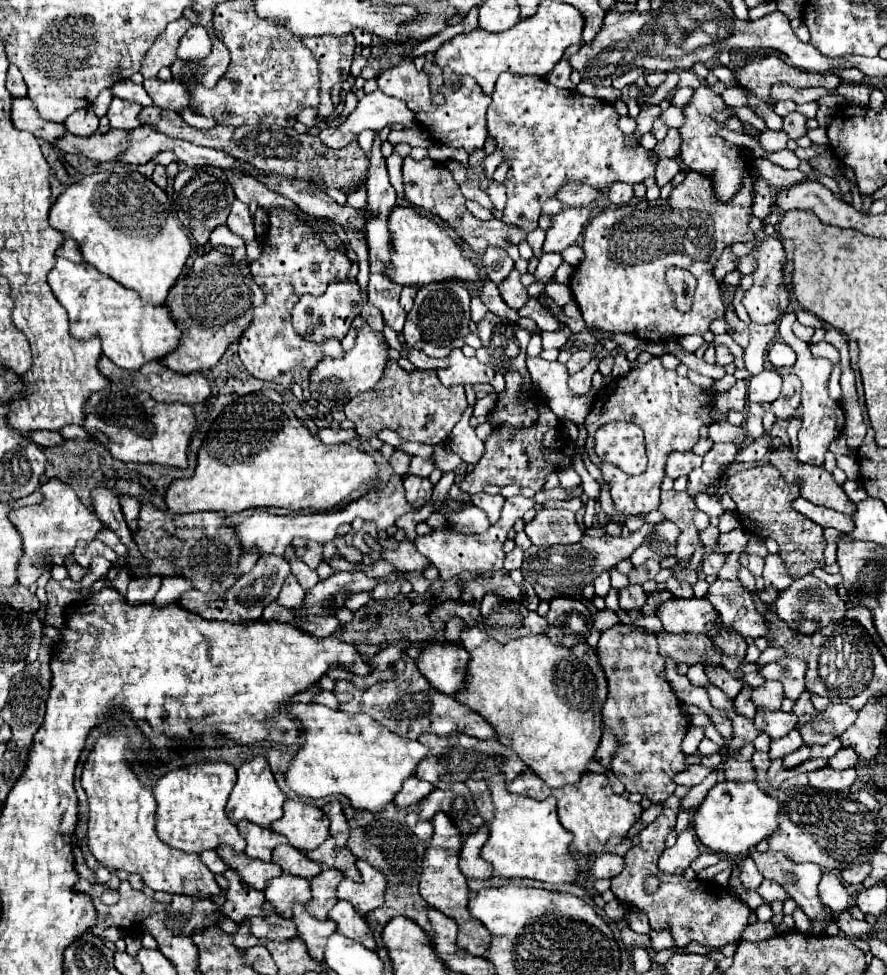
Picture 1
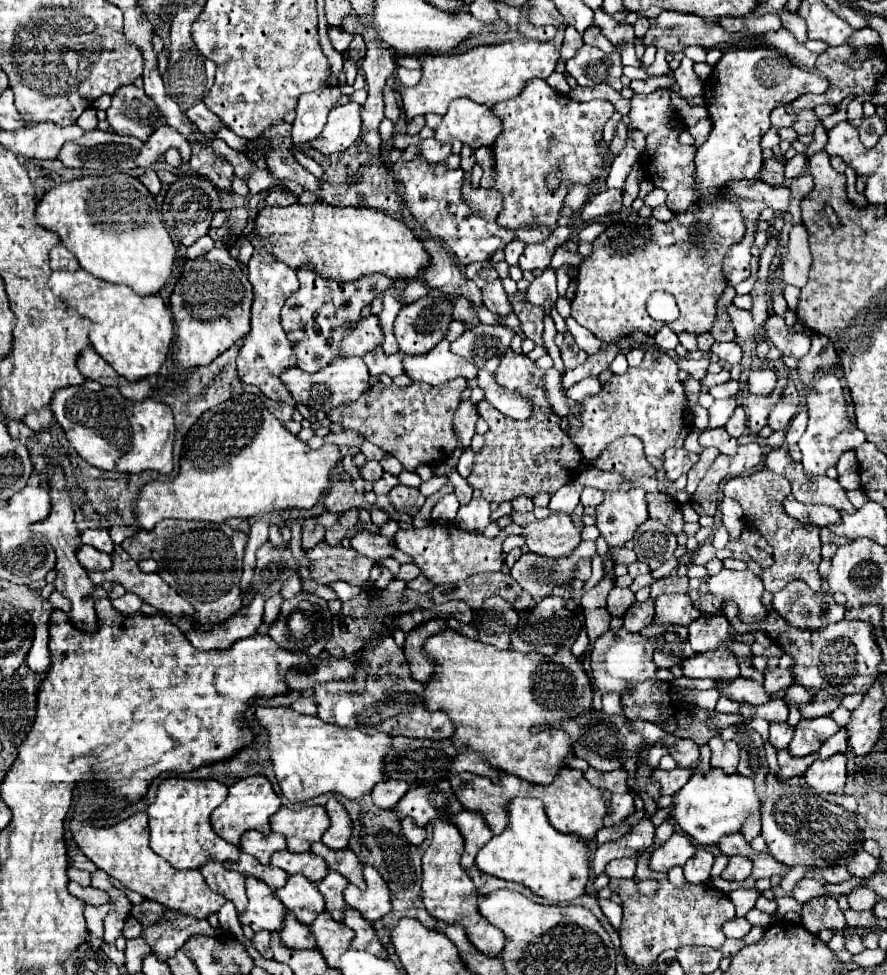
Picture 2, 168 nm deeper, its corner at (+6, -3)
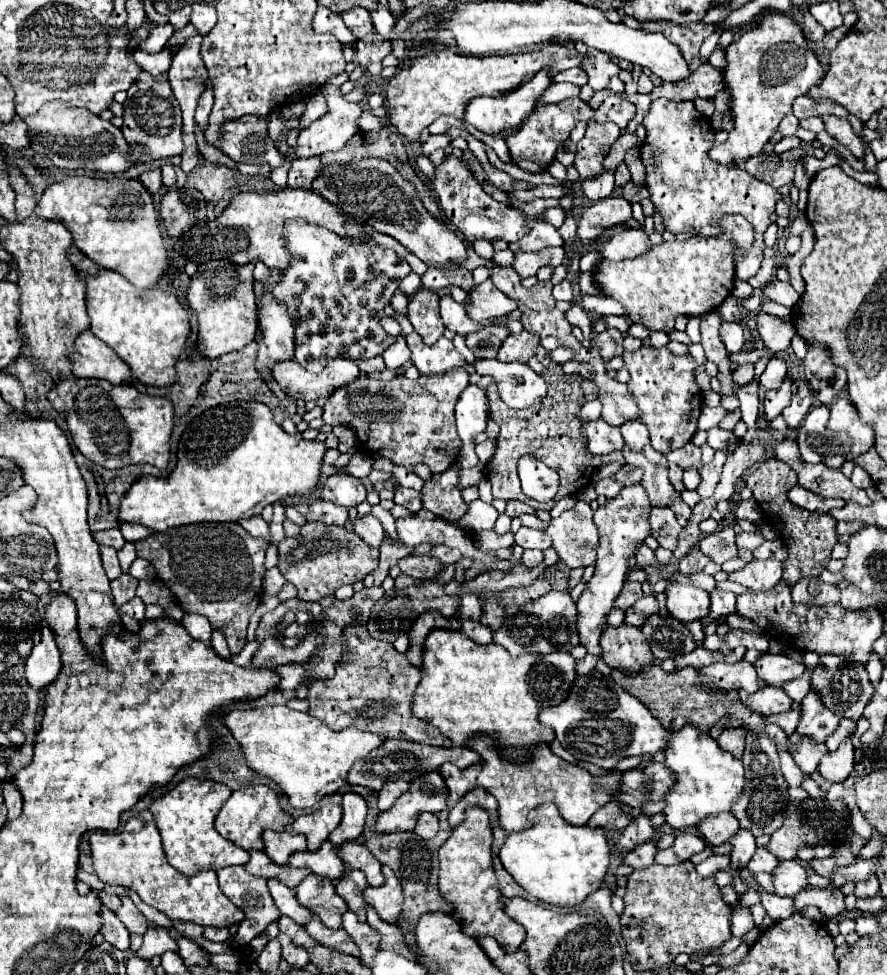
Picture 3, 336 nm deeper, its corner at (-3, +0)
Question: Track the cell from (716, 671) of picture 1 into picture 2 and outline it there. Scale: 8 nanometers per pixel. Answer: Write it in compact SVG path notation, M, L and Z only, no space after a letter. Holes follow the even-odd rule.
M715 648L703 654L697 654L681 664L687 678L711 678L715 682L727 682L739 678L739 664L729 648Z

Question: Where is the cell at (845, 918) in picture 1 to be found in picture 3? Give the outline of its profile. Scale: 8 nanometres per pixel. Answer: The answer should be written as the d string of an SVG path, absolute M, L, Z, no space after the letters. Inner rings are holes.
M802 889L796 897L794 897L794 903L796 903L796 911L802 911L806 905L814 905L818 907L828 919L830 917L836 917L844 911L844 893L840 889Z

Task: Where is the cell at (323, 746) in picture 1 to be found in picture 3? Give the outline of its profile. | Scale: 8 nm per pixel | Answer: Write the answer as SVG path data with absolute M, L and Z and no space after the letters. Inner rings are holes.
M286 705L230 711L222 717L222 723L240 745L246 765L272 779L296 809L310 809L324 795L336 793L342 785L346 785L346 775L354 761L364 759L372 749L382 745L382 739L374 733L358 729L332 731L320 719L314 719L308 713L292 711Z

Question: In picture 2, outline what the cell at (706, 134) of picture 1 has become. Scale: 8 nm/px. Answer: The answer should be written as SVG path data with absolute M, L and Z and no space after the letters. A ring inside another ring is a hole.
M697 122L695 126L689 128L689 134L695 138L695 148L699 148L707 140L709 132L711 132L711 122Z

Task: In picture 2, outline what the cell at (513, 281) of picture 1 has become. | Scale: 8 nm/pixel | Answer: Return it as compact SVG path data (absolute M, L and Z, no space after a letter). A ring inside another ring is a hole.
M499 278L493 280L491 284L487 284L481 292L483 292L483 302L485 302L485 306L487 306L493 314L507 316L507 314L513 312L511 304L509 304L509 296L505 294L503 284L501 284Z

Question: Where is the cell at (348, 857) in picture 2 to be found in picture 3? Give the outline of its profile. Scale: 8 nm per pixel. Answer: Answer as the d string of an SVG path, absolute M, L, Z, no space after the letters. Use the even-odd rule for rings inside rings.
M344 843L342 847L338 847L338 855L352 869L364 871L366 877L368 877L370 887L382 887L384 885L386 879L382 875L382 865L364 845L360 845L360 843Z

